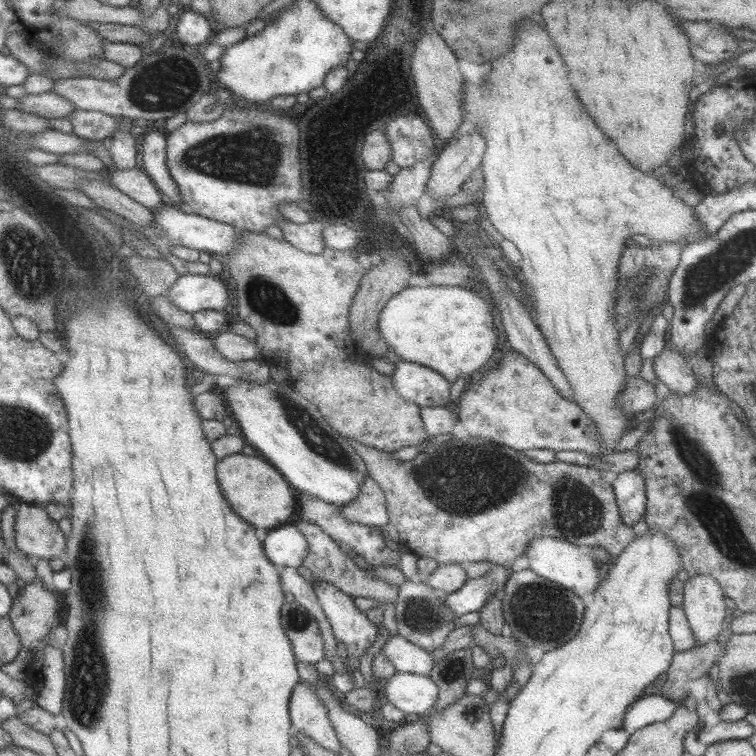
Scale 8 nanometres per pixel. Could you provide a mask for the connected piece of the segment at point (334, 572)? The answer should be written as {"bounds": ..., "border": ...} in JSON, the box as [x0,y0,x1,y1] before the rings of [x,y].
{"bounds":[296,519,398,605],"border":[[[304,519],[296,525],[309,541],[310,551],[303,565],[311,570],[314,577],[332,582],[338,589],[345,591],[352,597],[362,596],[372,598],[381,605],[387,602],[395,602],[398,595],[398,587],[380,580],[376,576],[375,567],[369,567],[365,570],[359,568],[355,564],[355,560],[348,554],[345,554],[344,550],[339,546],[339,543],[333,540],[333,537],[329,536],[318,524]]]}

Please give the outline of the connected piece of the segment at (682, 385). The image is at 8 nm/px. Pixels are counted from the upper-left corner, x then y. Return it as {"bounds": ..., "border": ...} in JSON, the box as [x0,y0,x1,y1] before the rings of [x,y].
{"bounds":[652,349,697,395],"border":[[[665,349],[653,357],[652,370],[664,391],[686,395],[696,387],[697,382],[687,360],[675,350]]]}

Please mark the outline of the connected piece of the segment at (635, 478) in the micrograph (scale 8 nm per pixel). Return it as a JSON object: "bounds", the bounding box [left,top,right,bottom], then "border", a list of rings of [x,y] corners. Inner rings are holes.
{"bounds":[611,469,645,526],"border":[[[634,469],[619,473],[612,481],[611,487],[621,524],[635,526],[644,515],[645,487],[642,476]]]}

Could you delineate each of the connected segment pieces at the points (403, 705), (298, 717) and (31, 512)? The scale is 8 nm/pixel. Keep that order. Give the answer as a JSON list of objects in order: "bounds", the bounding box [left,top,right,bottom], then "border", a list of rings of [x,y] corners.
[{"bounds":[382,671,438,715],"border":[[[395,671],[393,678],[382,684],[388,702],[405,715],[429,712],[438,696],[437,686],[426,676]]]},{"bounds":[290,683,343,754],"border":[[[301,683],[293,690],[290,706],[292,722],[298,732],[314,738],[319,745],[341,754],[343,745],[331,722],[325,702],[321,702],[315,688]]]},{"bounds":[14,503,68,560],"border":[[[21,503],[14,529],[16,543],[31,558],[51,560],[61,556],[68,546],[68,537],[61,532],[59,522],[51,518],[45,505]]]}]

